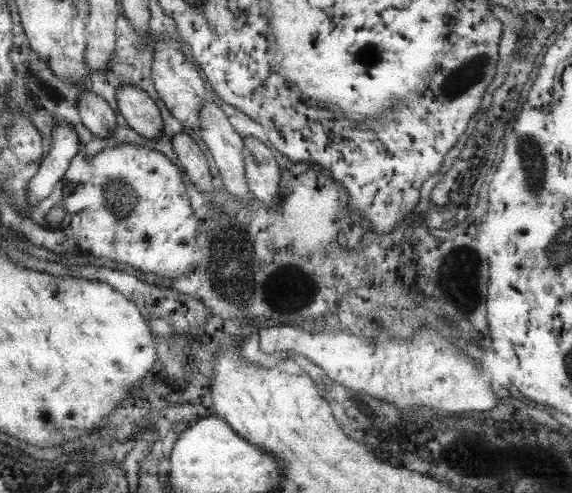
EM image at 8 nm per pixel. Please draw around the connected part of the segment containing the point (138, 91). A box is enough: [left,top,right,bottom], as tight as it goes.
[115,82,164,140]

